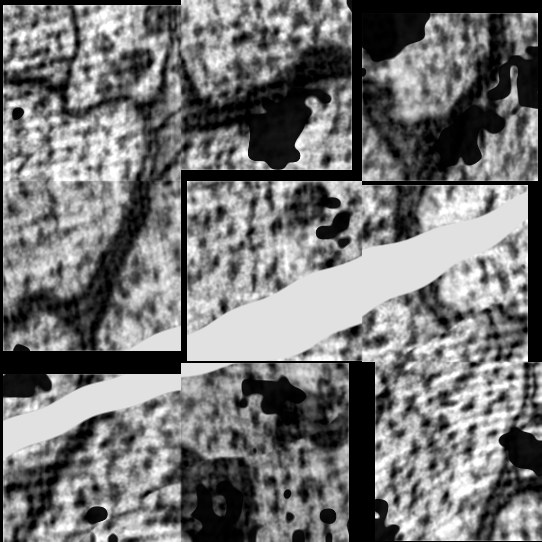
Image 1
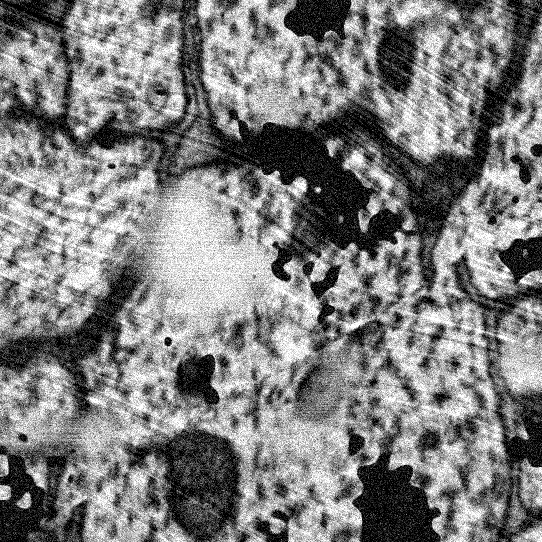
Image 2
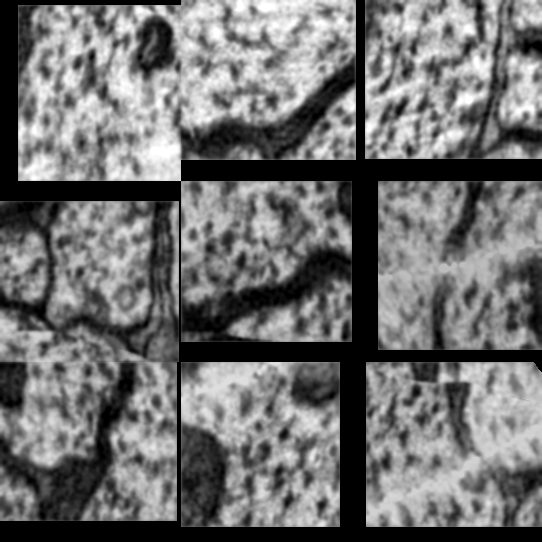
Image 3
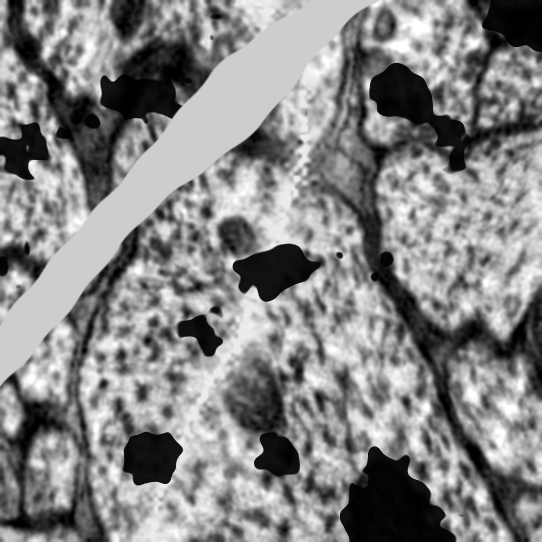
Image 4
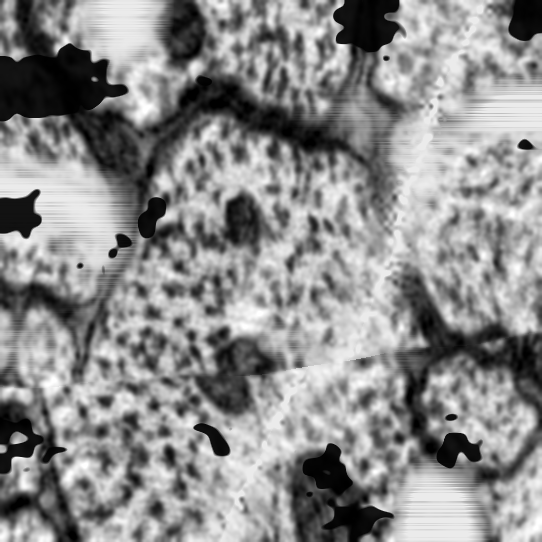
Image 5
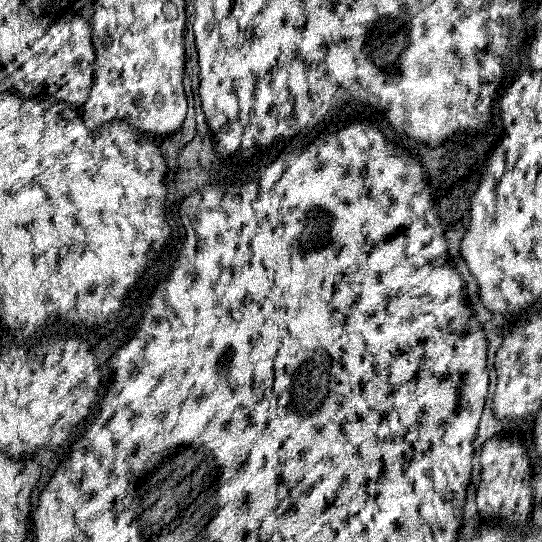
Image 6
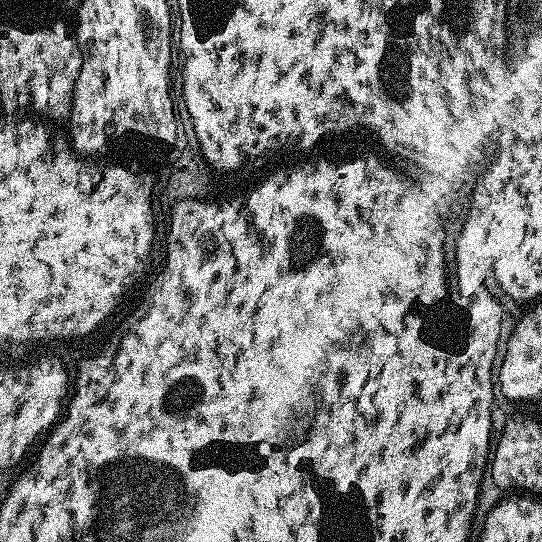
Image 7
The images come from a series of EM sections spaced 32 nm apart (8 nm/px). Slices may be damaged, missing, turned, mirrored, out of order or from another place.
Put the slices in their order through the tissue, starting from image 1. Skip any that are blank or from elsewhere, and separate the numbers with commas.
1, 4, 5, 6, 3, 2, 7

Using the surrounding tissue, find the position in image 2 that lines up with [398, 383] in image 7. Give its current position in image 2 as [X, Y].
[393, 393]

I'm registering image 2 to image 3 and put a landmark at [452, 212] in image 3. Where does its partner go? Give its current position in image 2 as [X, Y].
[63, 403]

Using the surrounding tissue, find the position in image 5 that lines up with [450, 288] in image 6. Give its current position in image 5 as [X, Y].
[124, 282]

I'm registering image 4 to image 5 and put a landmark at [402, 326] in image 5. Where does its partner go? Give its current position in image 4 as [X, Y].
[391, 330]

